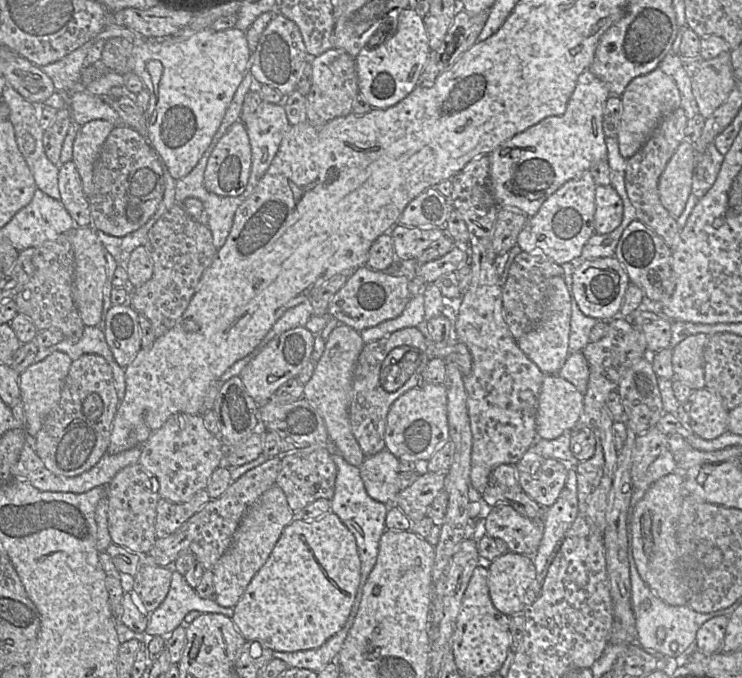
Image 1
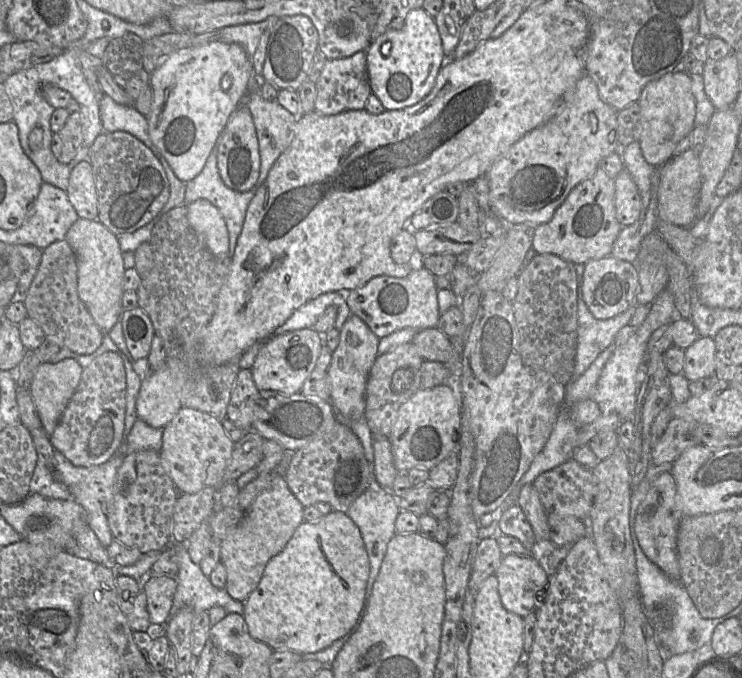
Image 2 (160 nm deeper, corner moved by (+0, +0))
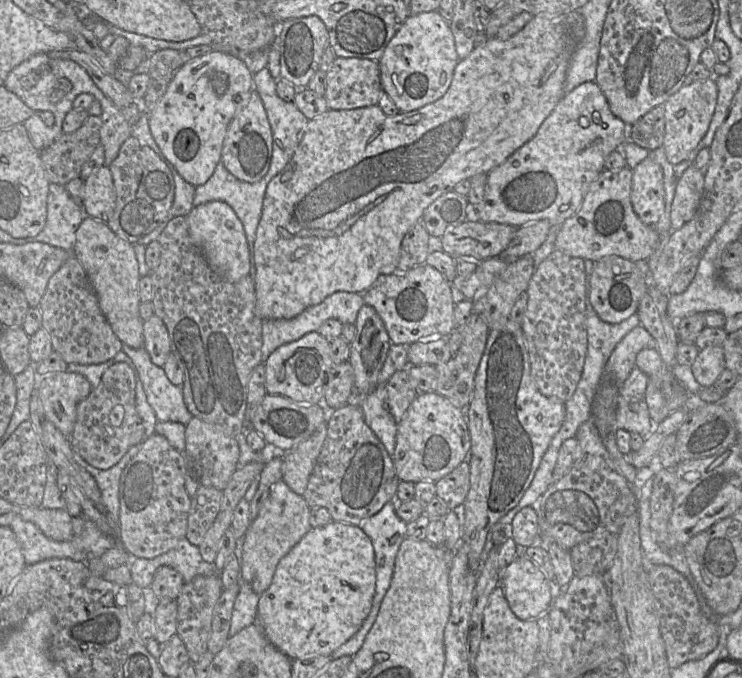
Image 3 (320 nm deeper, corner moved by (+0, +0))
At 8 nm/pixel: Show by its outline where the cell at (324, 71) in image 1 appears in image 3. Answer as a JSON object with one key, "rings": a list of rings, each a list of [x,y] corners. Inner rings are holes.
{"rings":[[[336,57],[326,72],[324,98],[330,109],[376,105],[384,92],[378,61]]]}

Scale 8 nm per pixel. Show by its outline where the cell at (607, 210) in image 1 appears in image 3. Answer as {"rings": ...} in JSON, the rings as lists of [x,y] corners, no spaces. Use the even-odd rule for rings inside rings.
{"rings":[[[648,156],[632,171],[632,208],[644,224],[654,226],[665,212],[662,168]]]}

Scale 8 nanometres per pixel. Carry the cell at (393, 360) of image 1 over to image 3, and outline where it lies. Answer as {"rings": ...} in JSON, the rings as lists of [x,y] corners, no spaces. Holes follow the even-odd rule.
{"rings":[[[408,368],[396,371],[386,382],[385,387],[387,390],[387,410],[399,424],[418,394],[409,377]]]}

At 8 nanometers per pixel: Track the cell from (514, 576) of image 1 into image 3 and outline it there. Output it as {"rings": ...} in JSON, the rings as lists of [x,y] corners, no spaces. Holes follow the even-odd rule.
{"rings":[[[522,555],[501,572],[500,584],[510,609],[520,620],[536,620],[547,613],[554,601],[543,571]]]}

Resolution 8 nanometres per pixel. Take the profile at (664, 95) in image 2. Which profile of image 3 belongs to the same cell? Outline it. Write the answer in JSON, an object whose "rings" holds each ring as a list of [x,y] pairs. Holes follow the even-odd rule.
{"rings":[[[715,78],[697,80],[681,87],[664,103],[665,134],[662,148],[671,164],[686,160],[706,135],[717,104],[718,88]]]}

